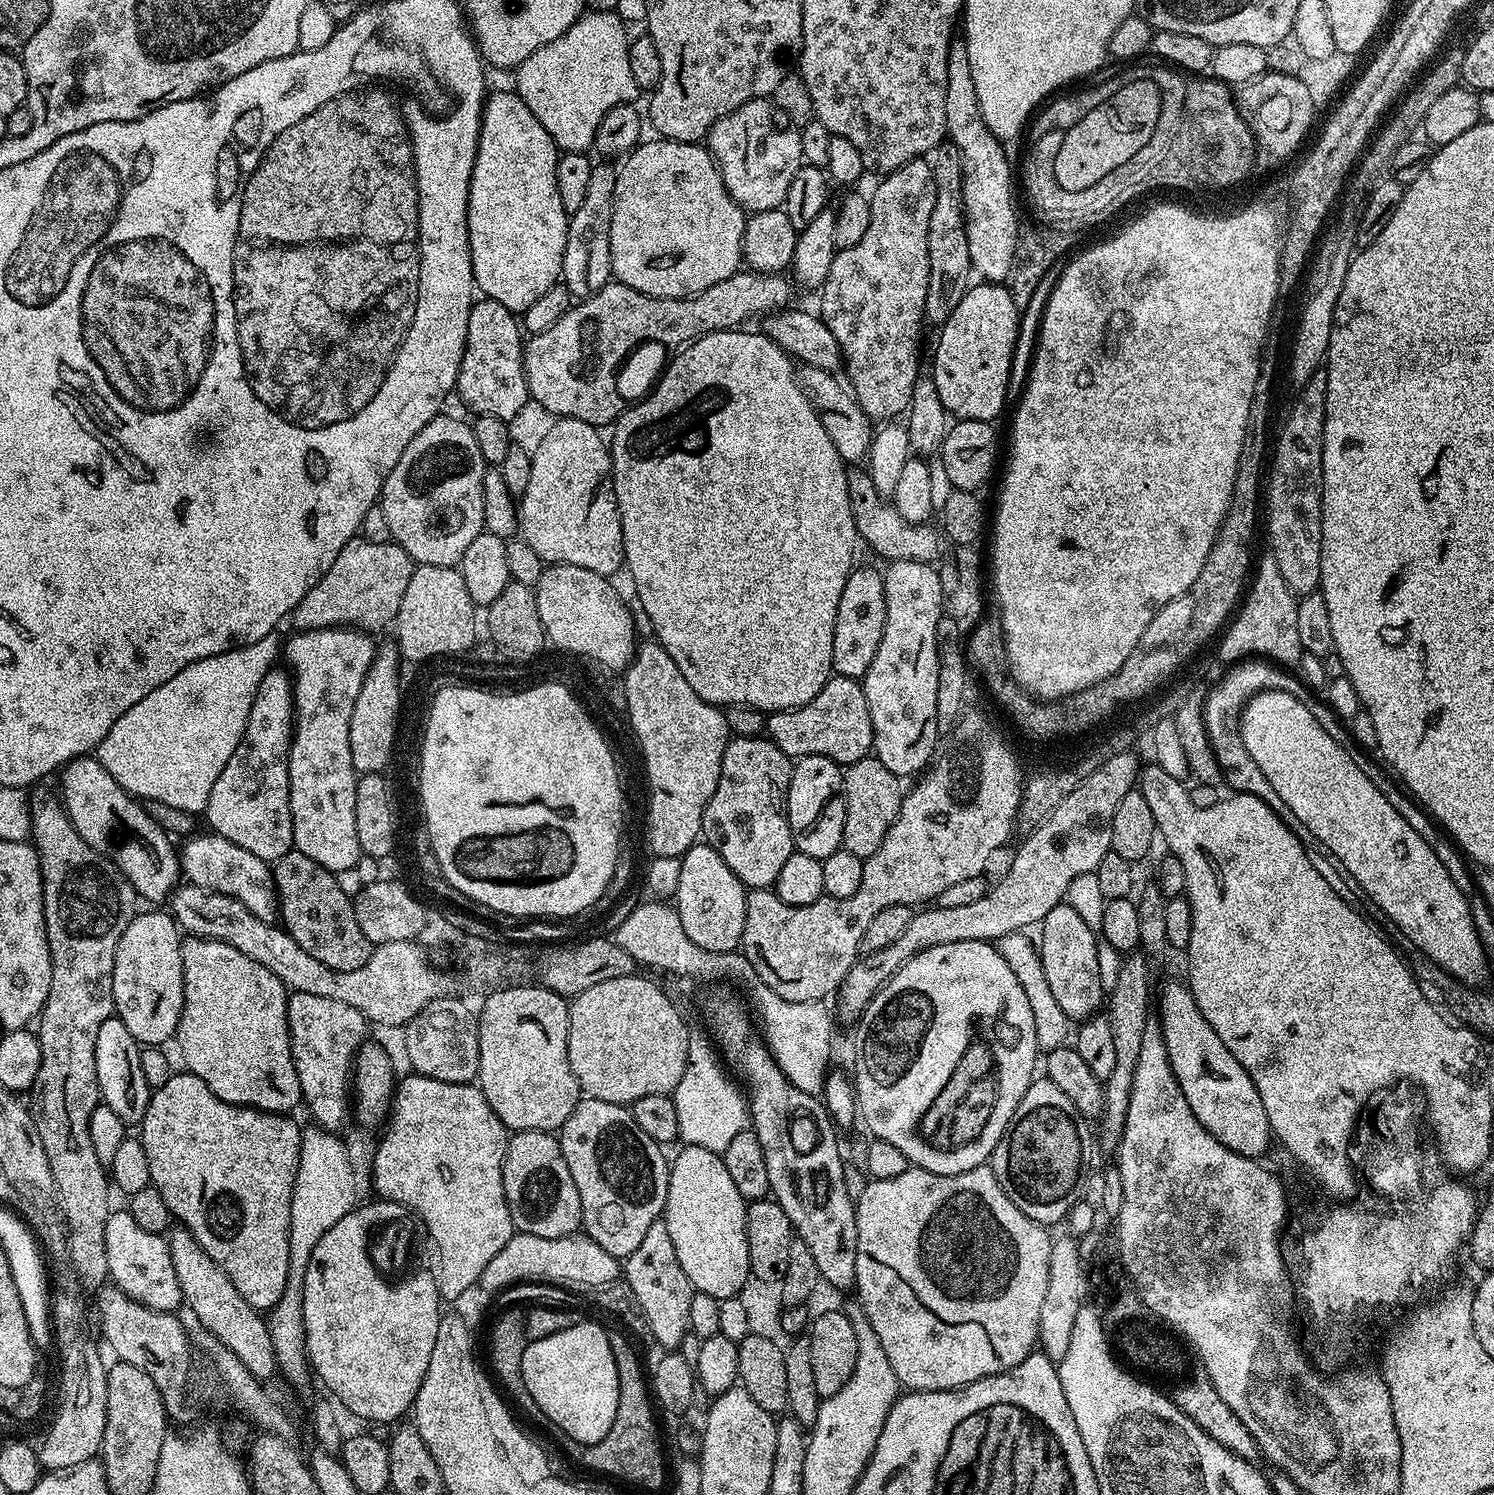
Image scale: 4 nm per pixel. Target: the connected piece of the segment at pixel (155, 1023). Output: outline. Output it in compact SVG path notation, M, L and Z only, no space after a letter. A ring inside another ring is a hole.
M137 911L130 926L122 930L122 938L118 938L118 950L114 954L114 1012L126 1030L130 1030L132 1037L144 1046L164 1046L167 1040L169 1043L175 1037L184 1005L184 971L180 949L182 932L175 919L167 911L164 912Z

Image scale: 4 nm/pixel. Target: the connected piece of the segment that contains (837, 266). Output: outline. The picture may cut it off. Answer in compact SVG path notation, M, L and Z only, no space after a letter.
M917 158L908 164L904 164L898 170L887 173L881 180L884 181L873 192L870 192L870 226L866 226L866 234L862 234L862 242L858 242L858 246L839 249L834 262L830 266L830 274L826 274L826 282L818 292L818 296L820 296L818 315L821 320L826 322L826 326L830 326L830 334L834 334L834 338L838 338L838 346L843 363L846 365L846 372L848 368L847 383L850 385L852 395L860 403L864 413L868 415L868 419L873 422L892 422L899 417L896 416L899 412L900 415L907 413L908 403L912 397L912 387L922 374L922 368L920 368L920 335L923 334L924 328L926 329L924 307L926 306L926 288L930 278L930 254L926 254L926 230L930 230L930 210L934 210L936 187L928 161L924 158Z

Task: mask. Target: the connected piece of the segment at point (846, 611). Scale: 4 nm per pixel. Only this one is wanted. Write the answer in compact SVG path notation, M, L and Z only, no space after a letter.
M853 567L852 573L846 578L846 586L842 586L842 598L838 602L838 614L834 622L834 650L832 651L832 671L837 676L845 676L851 680L860 680L870 670L870 662L874 662L874 654L878 654L878 642L882 642L882 630L886 630L886 590L881 569Z

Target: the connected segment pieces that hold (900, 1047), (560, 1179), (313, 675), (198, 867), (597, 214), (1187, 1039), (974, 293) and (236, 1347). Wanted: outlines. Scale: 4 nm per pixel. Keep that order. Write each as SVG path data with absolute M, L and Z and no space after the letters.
M987 940L946 942L942 946L930 946L926 950L922 950L914 958L910 958L910 962L903 964L902 967L882 985L879 994L864 1007L864 1013L858 1017L858 1023L855 1027L856 1026L856 1052L854 1051L856 1107L858 1109L859 1119L862 1121L862 1124L864 1120L865 1126L872 1131L871 1135L875 1137L875 1139L885 1140L886 1142L891 1142L893 1146L898 1146L898 1150L902 1150L902 1154L906 1154L909 1165L925 1168L934 1174L942 1174L943 1176L962 1174L966 1170L974 1170L979 1164L988 1164L992 1158L992 1151L998 1146L998 1142L1002 1138L1002 1134L1006 1130L1006 1126L1010 1122L1010 1118L1014 1114L1018 1102L1022 1102L1026 1090L1032 1085L1033 1079L1038 1072L1038 1056L1036 1060L1036 1044L1038 1044L1038 1037L1034 1034L1034 1013L1030 1011L1030 1001L1026 998L1026 990L1020 985L1018 978L1014 978L1014 970L1010 970L1010 966L1006 966L1006 958L1002 958L1002 954L996 948L995 943Z
M512 1132L509 1135L502 1166L502 1186L516 1232L534 1234L538 1238L562 1238L573 1235L581 1227L582 1198L578 1198L578 1186L574 1186L574 1178L570 1178L570 1166L566 1166L560 1141L553 1133Z
M341 626L339 628L311 628L308 632L299 630L291 633L293 636L289 640L285 639L282 644L282 660L292 673L292 706L294 709L294 727L292 730L292 745L288 751L288 777L290 778L290 814L292 815L292 829L294 838L292 839L295 851L306 854L306 858L314 858L318 866L322 866L331 872L350 870L357 867L362 860L362 853L358 846L358 829L354 823L354 794L356 793L356 781L358 773L354 766L354 758L350 758L350 714L354 714L354 702L358 702L358 694L362 690L362 682L370 670L372 660L376 657L378 647L377 641L369 633L357 630L352 626Z
M207 834L208 836L198 835L189 835L183 841L185 844L179 845L178 855L183 879L189 884L195 884L197 888L203 888L208 892L220 892L224 896L242 902L242 906L246 906L246 910L250 910L250 914L254 914L254 918L260 918L262 922L267 924L277 923L276 883L272 877L272 868L269 861L250 854L250 850L242 850L242 846L234 846L234 842L230 842L221 836L215 834Z
M597 163L590 174L586 202L582 202L582 206L578 206L578 210L570 213L568 218L566 250L562 254L562 283L574 298L593 296L613 279L610 262L610 218L617 169L608 165L611 163L602 163L606 164Z
M1172 980L1160 992L1160 1009L1158 1015L1164 1026L1164 1041L1166 1042L1166 1054L1170 1058L1170 1066L1174 1070L1174 1078L1178 1078L1178 1086L1182 1086L1182 1094L1186 1094L1186 1102L1190 1102L1190 1110L1194 1110L1194 1118L1202 1122L1202 1126L1212 1136L1222 1142L1230 1150L1234 1150L1243 1156L1253 1158L1263 1157L1263 1152L1267 1150L1268 1143L1273 1143L1274 1137L1270 1130L1270 1122L1266 1118L1266 1106L1262 1106L1262 1098L1258 1098L1258 1090L1242 1070L1242 1062L1226 1050L1226 1045L1222 1043L1222 1038L1214 1034L1214 1026L1202 1018L1202 1010L1194 1002L1192 992L1187 983Z
M976 282L969 287L968 293L962 298L962 302L958 302L958 306L954 306L954 314L950 314L950 318L946 318L946 322L939 325L938 332L940 337L936 340L936 353L932 356L932 369L930 375L934 386L938 386L938 398L942 398L942 406L948 411L949 417L956 420L987 420L995 421L995 416L1003 410L1004 404L1008 400L1008 375L1012 369L1012 355L1016 353L1016 334L1020 330L1021 309L1014 306L1014 298L1009 289L1004 289L1005 285L1000 282Z
M173 1227L167 1233L166 1239L170 1246L170 1262L174 1262L174 1275L178 1278L178 1286L182 1290L182 1301L186 1305L187 1311L195 1314L197 1325L201 1329L204 1327L220 1343L221 1349L236 1355L238 1362L242 1362L242 1366L249 1374L261 1382L268 1382L272 1375L277 1375L278 1369L276 1367L276 1351L268 1333L265 1317L257 1309L252 1308L250 1302L246 1302L246 1298L242 1298L242 1294L238 1294L234 1282L230 1282L230 1278L226 1278L226 1270L222 1270L222 1266L218 1266L218 1262L214 1262L214 1258L210 1258L210 1254L206 1254L206 1250L202 1250L202 1246L198 1246L194 1234L190 1234L188 1228Z

